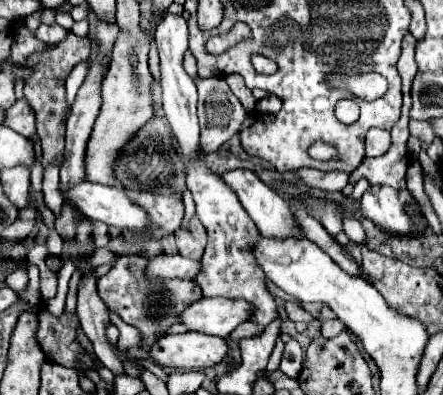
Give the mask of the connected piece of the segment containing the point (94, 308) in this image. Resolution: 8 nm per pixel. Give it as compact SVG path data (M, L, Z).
M80 259L76 263L76 267L82 269L82 275L84 275L84 279L80 283L80 289L78 289L78 309L76 309L80 325L82 325L84 333L86 333L86 337L92 341L96 357L112 373L124 373L122 361L116 357L116 353L114 353L114 349L108 343L106 333L104 333L104 327L110 323L108 307L102 303L102 299L96 293L96 279L88 277L92 267L88 267L84 259Z

